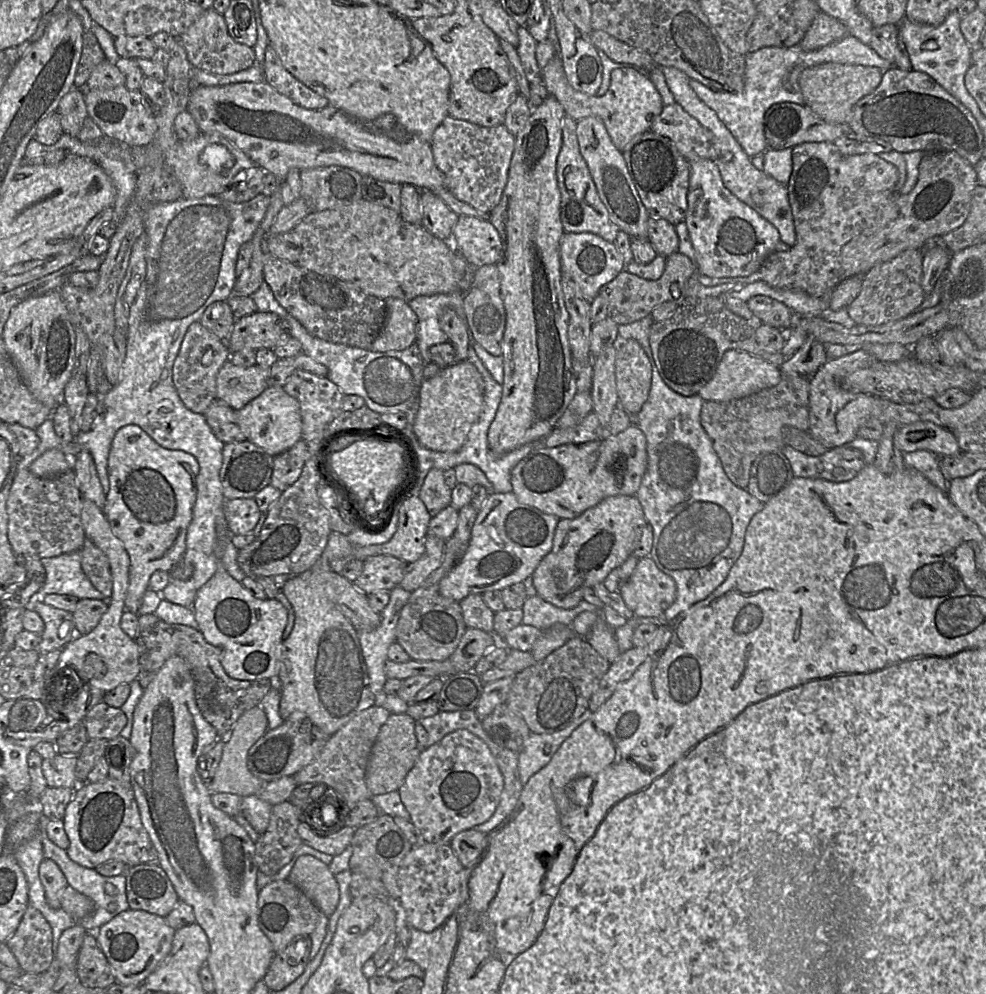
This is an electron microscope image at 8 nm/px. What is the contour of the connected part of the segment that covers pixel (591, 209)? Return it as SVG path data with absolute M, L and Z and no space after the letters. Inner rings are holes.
M565 117L562 123L562 145L557 157L557 180L561 193L560 219L564 233L592 233L613 243L619 228L610 220L607 208L602 203L589 169L579 151L576 135L577 120Z

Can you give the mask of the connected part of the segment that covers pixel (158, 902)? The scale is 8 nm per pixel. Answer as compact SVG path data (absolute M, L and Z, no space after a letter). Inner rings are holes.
M138 864L122 874L126 877L130 910L144 910L165 917L180 902L169 877L158 864Z

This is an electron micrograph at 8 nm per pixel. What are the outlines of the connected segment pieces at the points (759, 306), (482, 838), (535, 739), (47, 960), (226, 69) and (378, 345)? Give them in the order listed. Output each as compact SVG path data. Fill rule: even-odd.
M755 296L747 302L753 316L761 322L783 331L789 330L794 312L784 303L767 296Z
M469 829L456 834L449 845L461 864L473 868L483 856L488 844L488 835L475 829Z
M587 709L579 718L564 729L550 734L530 733L523 748L518 752L520 781L525 785L541 768L548 764L553 754L572 732L587 720L593 712Z
M28 906L16 931L5 944L24 973L43 973L56 960L52 928L45 917L31 906Z
M212 8L206 9L196 21L179 36L187 59L193 68L215 74L231 74L256 63L253 47L236 42L228 31L223 14Z
M389 298L385 302L385 321L369 350L402 351L416 343L417 316L408 303L401 299Z

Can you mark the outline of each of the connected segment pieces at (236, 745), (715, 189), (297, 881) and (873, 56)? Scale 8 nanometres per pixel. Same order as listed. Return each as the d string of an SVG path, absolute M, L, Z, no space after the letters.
M257 705L246 712L237 720L226 738L220 739L224 742L221 760L215 772L213 781L209 785L212 793L231 793L241 797L258 795L265 783L254 776L247 767L247 756L250 748L268 731L268 721L265 712Z
M702 159L688 162L688 205L683 223L696 255L696 273L710 278L733 278L747 277L757 272L765 259L776 251L780 242L778 230L726 190L713 161Z
M310 855L299 856L288 880L301 889L329 917L340 899L339 885L327 864Z
M852 36L813 51L804 51L799 44L763 47L750 52L745 58L745 80L741 90L712 90L693 79L689 80L689 85L698 98L717 114L749 157L807 142L833 143L839 137L852 133L847 123L826 122L805 106L798 86L798 76L805 68L823 63L877 67L882 70L893 67L891 62Z

